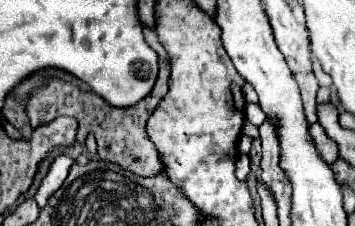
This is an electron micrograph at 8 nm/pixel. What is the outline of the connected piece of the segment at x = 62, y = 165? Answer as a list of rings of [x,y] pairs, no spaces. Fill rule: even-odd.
[[[58,156],[58,158],[52,162],[46,178],[42,180],[42,184],[40,184],[38,192],[36,192],[36,202],[38,202],[40,208],[44,208],[46,202],[48,202],[48,198],[62,186],[62,182],[64,182],[66,176],[68,176],[70,166],[72,166],[72,160],[70,160],[68,156]]]

